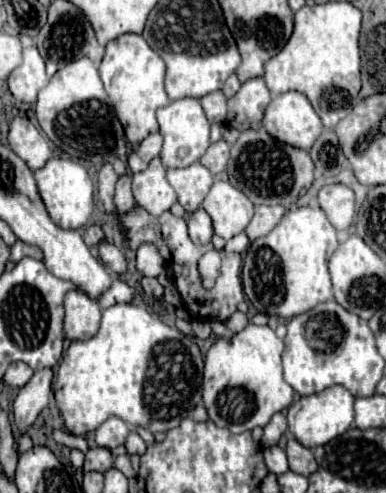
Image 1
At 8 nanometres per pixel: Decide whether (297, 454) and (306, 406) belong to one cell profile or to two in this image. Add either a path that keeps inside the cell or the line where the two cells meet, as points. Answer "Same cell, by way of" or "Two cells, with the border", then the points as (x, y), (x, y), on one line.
Two cells, with the border (292, 437), (298, 440), (298, 442), (300, 442), (302, 446), (306, 446), (306, 448), (311, 448), (314, 450)

